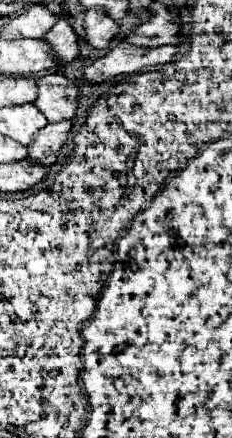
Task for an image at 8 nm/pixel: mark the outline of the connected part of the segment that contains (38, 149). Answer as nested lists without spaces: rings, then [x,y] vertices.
[[[70,120],[58,122],[58,124],[46,124],[38,134],[34,136],[32,144],[28,146],[28,158],[30,162],[36,162],[40,166],[50,166],[56,162],[58,152],[66,144],[66,136],[72,128]]]

